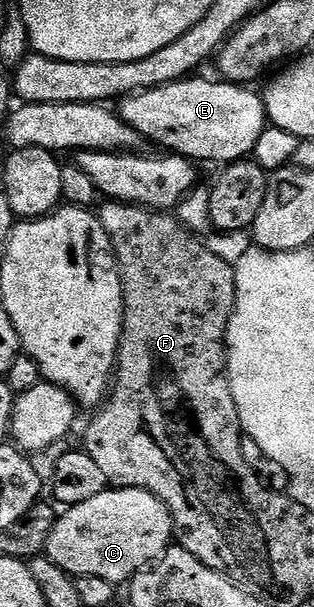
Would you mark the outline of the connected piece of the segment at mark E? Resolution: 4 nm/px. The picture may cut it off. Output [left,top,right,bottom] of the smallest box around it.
[119,75,267,163]

